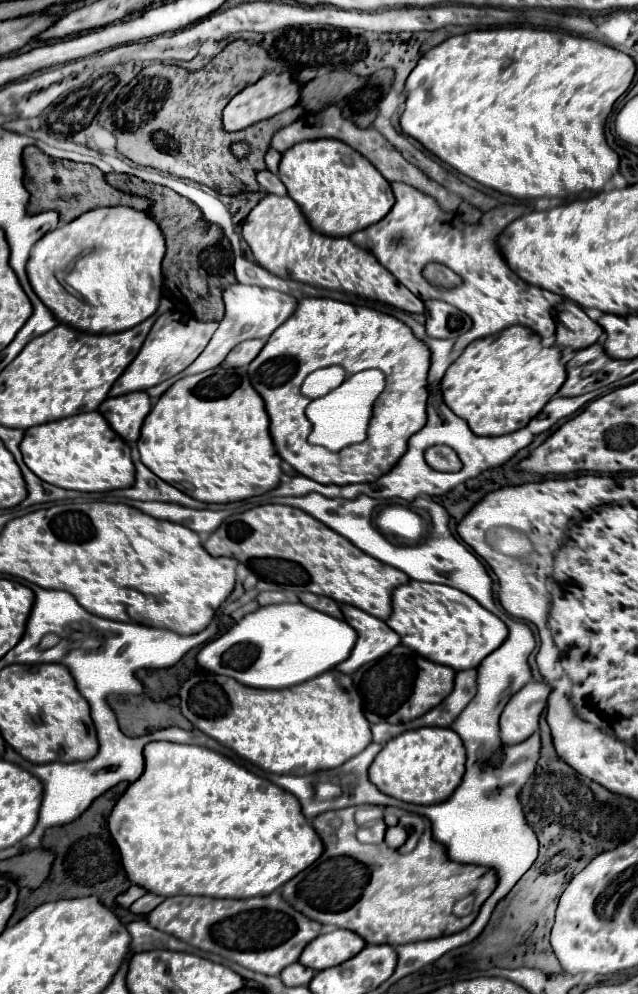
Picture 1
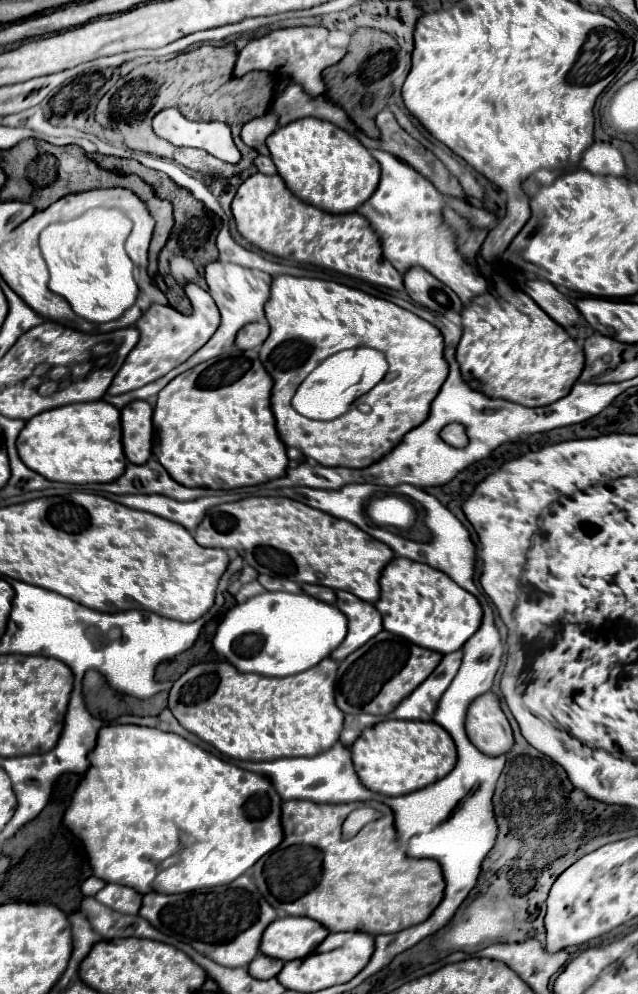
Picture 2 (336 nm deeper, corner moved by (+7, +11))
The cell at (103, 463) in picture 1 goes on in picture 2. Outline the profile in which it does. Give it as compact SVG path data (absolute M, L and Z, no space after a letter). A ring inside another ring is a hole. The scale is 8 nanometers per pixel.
M87 401L87 403L71 403L57 409L49 409L27 421L23 431L17 437L17 451L21 461L33 469L35 473L47 477L49 481L61 483L109 483L123 475L127 457L121 445L121 417L119 409L105 401Z

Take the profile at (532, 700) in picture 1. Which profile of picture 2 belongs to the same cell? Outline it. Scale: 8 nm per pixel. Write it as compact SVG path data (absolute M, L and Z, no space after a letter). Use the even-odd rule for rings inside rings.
M493 691L477 697L467 711L469 741L485 755L503 755L513 747L513 731L503 711L501 697Z

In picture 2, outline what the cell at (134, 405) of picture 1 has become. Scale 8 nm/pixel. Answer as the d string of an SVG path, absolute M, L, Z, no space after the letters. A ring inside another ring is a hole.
M131 401L121 409L121 427L123 427L123 449L131 463L145 463L151 457L151 439L153 439L153 409L147 401Z

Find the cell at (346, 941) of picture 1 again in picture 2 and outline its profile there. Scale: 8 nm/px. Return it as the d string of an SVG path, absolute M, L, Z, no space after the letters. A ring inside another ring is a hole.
M283 917L265 929L261 953L281 961L301 959L313 953L313 949L317 949L327 935L329 931L323 925L317 925L313 919Z

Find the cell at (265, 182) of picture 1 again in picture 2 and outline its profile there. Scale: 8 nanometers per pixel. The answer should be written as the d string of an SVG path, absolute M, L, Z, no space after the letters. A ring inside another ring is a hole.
M259 155L259 157L255 159L255 167L257 167L261 173L265 173L265 175L273 175L273 173L277 173L273 161L271 161L269 157L265 157L265 155Z

